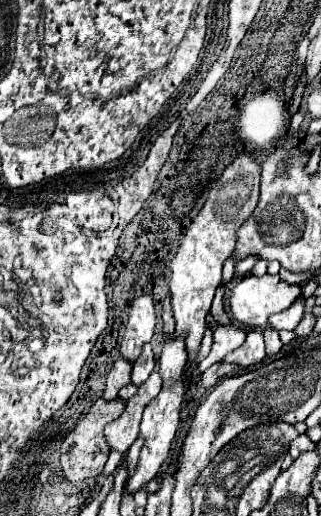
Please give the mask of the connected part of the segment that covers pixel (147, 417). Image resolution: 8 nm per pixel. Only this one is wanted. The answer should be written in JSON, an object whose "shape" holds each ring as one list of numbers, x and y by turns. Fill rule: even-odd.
{"shape":[[177,336,173,338,175,342,169,342,163,346,161,358,159,358,159,372,163,376,163,388,159,392,157,398,153,398,153,402,147,404,145,412,143,412,143,420,141,420,141,436,145,438,145,444,141,448,141,456,139,456,139,464,135,468,135,472,129,476,127,480,127,490,133,494,133,490,139,490,141,486,145,486,149,480,153,480,161,468,161,464,167,460,169,450,171,450,171,442,175,438,177,432,177,424,179,424,179,412,181,412,181,402,183,402,183,394,185,394,185,384,183,384,183,372,185,372,185,364,187,364,187,348,185,348,185,338]]}

